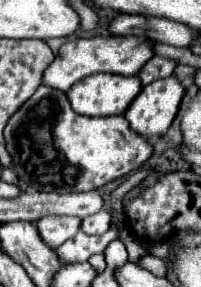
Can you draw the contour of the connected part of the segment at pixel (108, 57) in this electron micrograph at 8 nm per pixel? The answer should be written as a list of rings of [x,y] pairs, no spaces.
[[[127,35],[127,37],[91,37],[91,39],[75,39],[61,45],[59,55],[49,65],[49,71],[45,71],[43,85],[49,85],[53,89],[69,91],[71,85],[87,75],[93,73],[119,73],[119,75],[137,75],[141,67],[155,55],[153,53],[155,41],[139,35]]]

